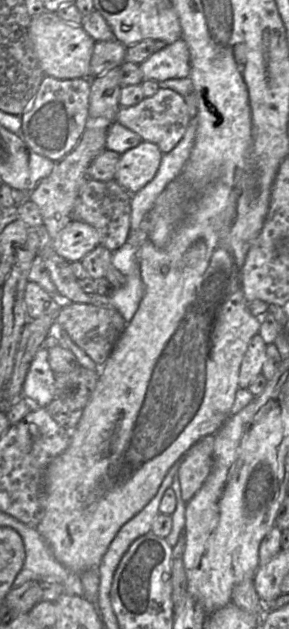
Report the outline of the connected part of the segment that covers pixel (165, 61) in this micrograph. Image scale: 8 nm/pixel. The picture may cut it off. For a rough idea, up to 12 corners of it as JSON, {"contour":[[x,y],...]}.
{"contour":[[180,38],[140,64],[144,80],[186,78],[190,52]]}

